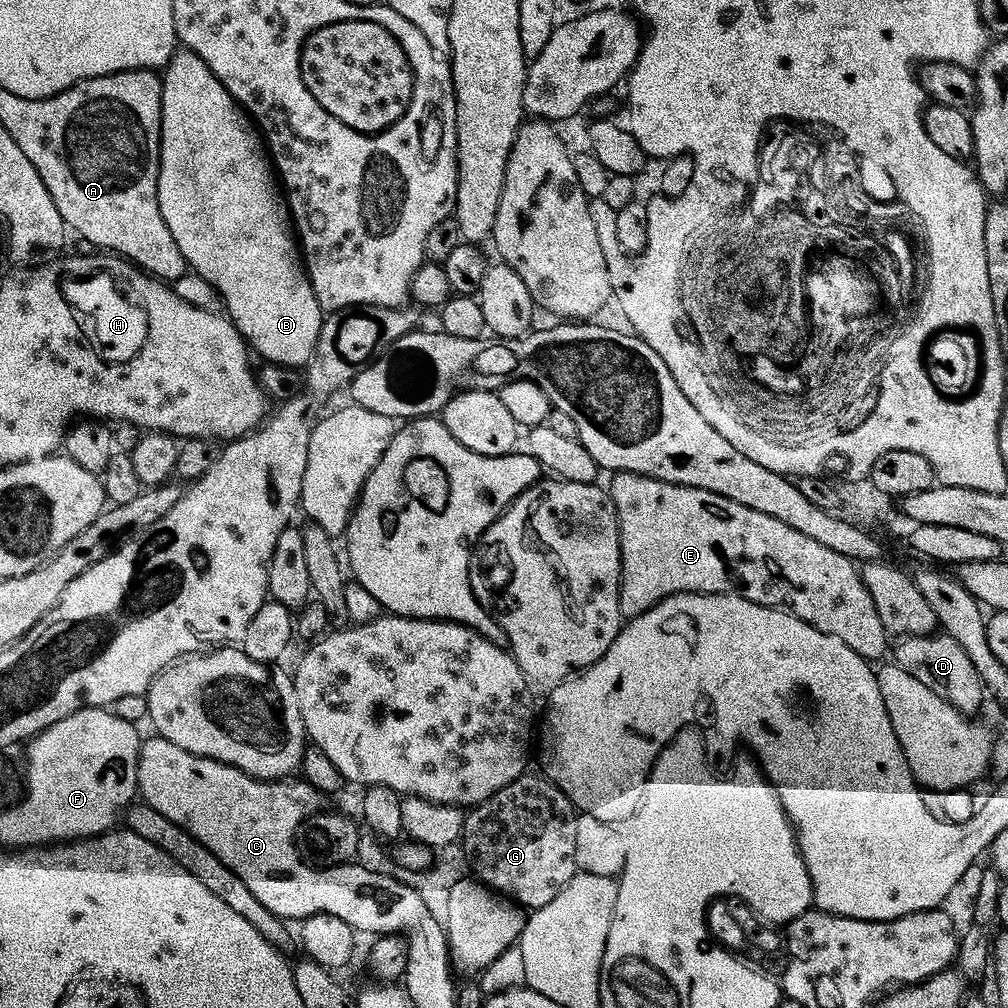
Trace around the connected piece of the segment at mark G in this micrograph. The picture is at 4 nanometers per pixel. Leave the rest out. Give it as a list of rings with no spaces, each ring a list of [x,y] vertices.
[[[520,776],[465,815],[460,840],[473,875],[525,909],[541,908],[578,870],[574,858],[575,817],[569,799],[544,777]]]

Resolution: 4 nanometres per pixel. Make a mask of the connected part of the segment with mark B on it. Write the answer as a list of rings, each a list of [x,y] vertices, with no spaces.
[[[177,50],[172,53],[168,63],[162,69],[162,94],[160,95],[160,173],[158,174],[158,206],[166,226],[170,226],[170,234],[174,234],[174,242],[178,242],[178,250],[182,250],[184,263],[195,275],[200,276],[216,289],[216,295],[224,300],[223,311],[229,320],[236,325],[244,337],[249,349],[261,356],[261,361],[277,366],[307,365],[316,352],[316,343],[320,327],[324,321],[318,298],[314,294],[308,273],[302,263],[302,252],[290,231],[290,213],[286,207],[285,197],[278,187],[273,165],[270,163],[266,144],[255,131],[248,129],[249,113],[237,104],[236,99],[222,86],[220,79],[202,62],[197,52]]]

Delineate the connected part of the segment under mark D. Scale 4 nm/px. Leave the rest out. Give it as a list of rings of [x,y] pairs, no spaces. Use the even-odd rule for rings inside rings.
[[[947,634],[930,636],[906,636],[899,641],[894,662],[906,674],[918,678],[926,690],[938,694],[947,704],[965,714],[973,714],[980,708],[980,703],[986,700],[986,689],[980,680],[978,670],[974,670],[974,662]]]

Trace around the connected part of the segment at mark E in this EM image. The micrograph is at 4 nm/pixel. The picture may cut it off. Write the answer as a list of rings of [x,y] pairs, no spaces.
[[[617,472],[611,479],[612,481],[606,484],[606,491],[608,497],[612,499],[612,505],[616,511],[618,530],[620,531],[620,593],[618,594],[618,606],[620,607],[621,617],[640,616],[643,612],[655,606],[659,600],[664,600],[667,596],[673,596],[679,592],[723,592],[726,588],[725,580],[729,584],[729,586],[727,585],[729,589],[735,590],[750,602],[761,604],[767,608],[780,608],[783,612],[788,612],[794,618],[806,622],[811,628],[818,629],[822,634],[830,634],[834,638],[838,638],[838,642],[850,646],[850,650],[854,650],[869,662],[879,661],[881,659],[879,656],[887,650],[888,640],[890,641],[889,633],[885,632],[882,626],[882,618],[878,618],[878,610],[874,610],[874,604],[860,580],[857,567],[848,557],[822,546],[822,542],[814,542],[814,538],[806,538],[806,534],[798,534],[798,530],[786,526],[786,522],[778,522],[778,518],[770,518],[770,514],[750,510],[750,506],[742,506],[738,502],[714,494],[710,490],[662,482],[649,476],[639,476],[633,472]]]

